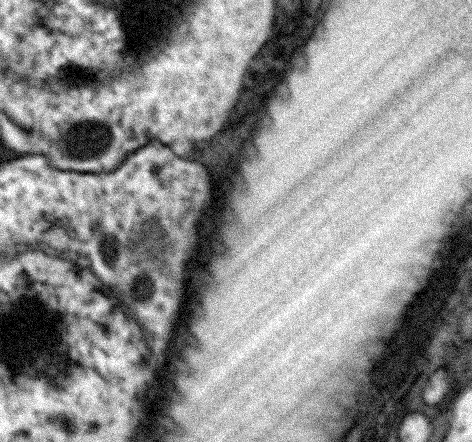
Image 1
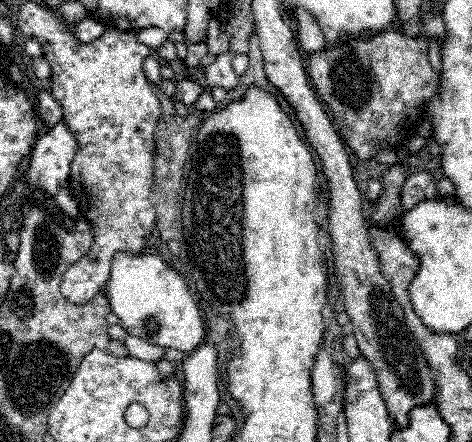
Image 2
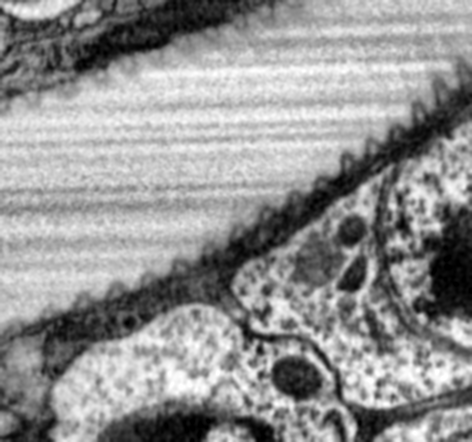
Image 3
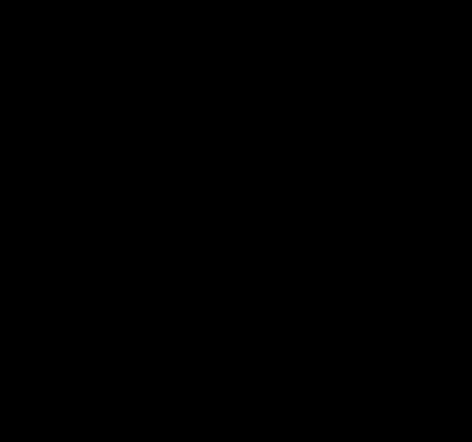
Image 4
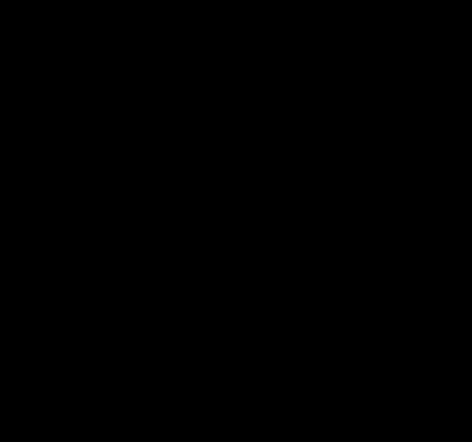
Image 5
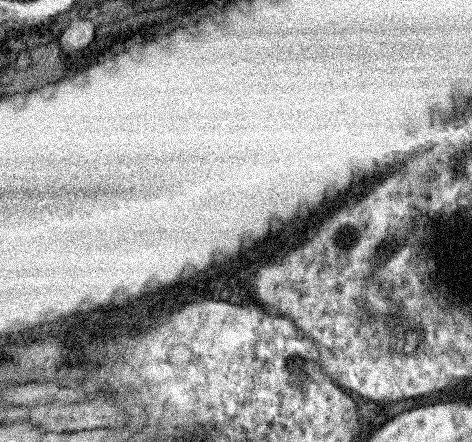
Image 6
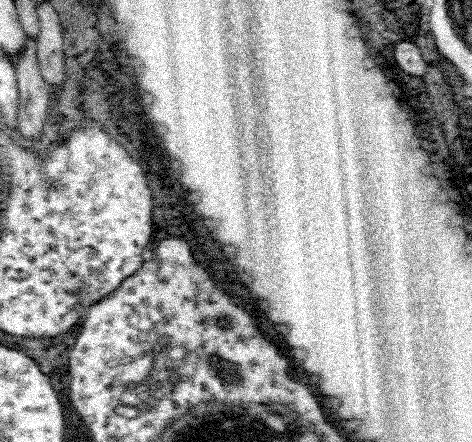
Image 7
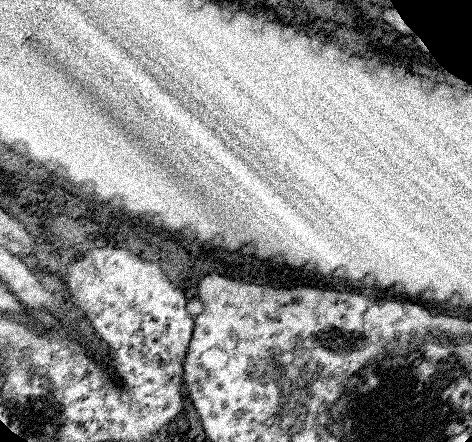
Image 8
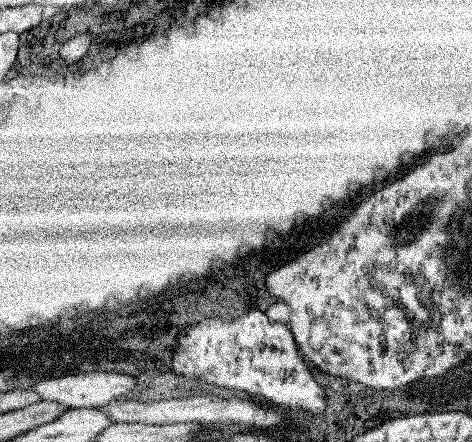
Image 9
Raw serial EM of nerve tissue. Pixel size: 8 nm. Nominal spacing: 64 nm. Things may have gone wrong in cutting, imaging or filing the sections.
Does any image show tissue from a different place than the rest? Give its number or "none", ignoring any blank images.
2

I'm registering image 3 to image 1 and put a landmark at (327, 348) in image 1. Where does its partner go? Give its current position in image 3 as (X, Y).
(248, 65)

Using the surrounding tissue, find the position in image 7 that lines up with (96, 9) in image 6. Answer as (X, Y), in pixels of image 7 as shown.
(440, 76)

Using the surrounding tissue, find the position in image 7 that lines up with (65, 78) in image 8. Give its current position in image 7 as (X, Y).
(202, 1)

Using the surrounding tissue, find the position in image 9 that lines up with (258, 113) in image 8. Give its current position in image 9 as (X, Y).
(183, 127)

